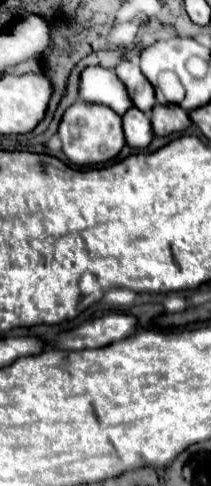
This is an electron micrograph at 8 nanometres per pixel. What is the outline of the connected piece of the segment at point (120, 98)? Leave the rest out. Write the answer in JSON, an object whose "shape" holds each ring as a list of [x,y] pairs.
{"shape":[[[87,66],[79,78],[79,98],[87,104],[101,104],[117,114],[127,112],[131,108],[131,100],[123,82],[117,78],[113,70],[101,66]]]}

